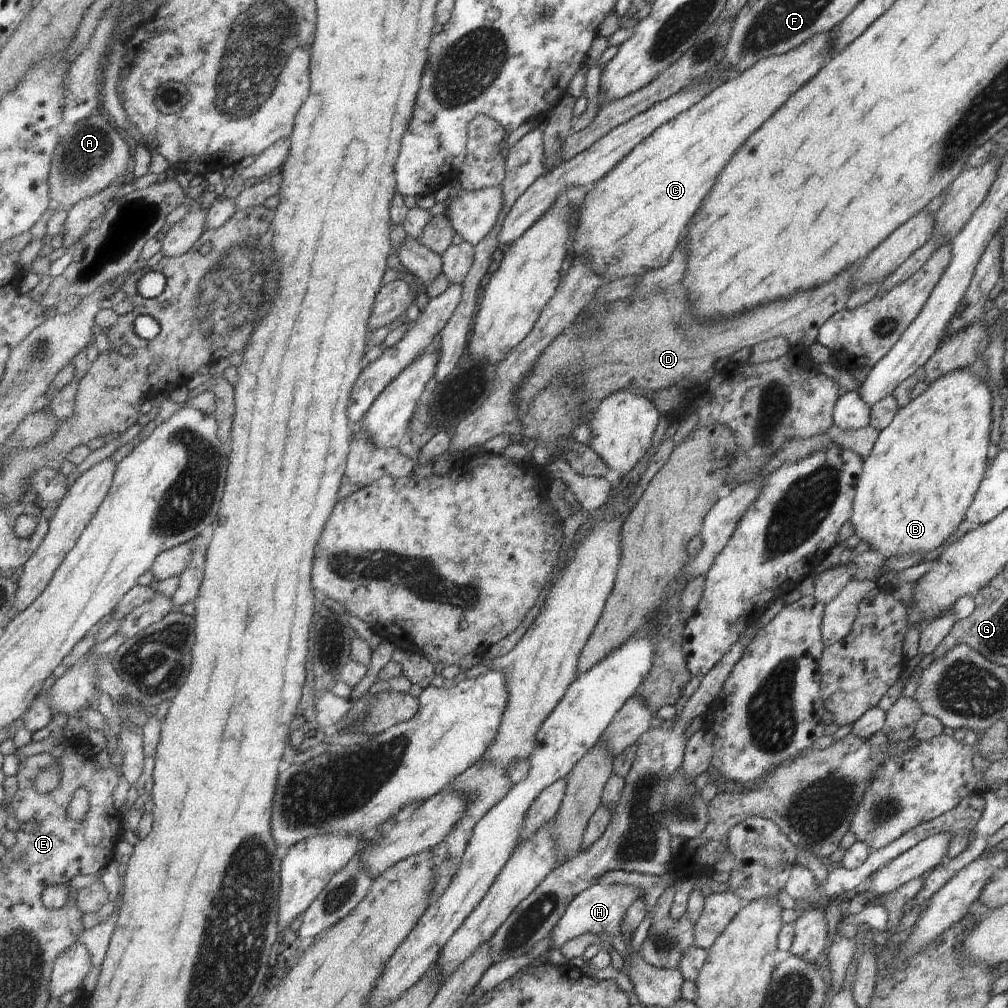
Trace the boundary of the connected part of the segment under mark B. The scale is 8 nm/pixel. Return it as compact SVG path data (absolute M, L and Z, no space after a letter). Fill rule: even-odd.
M977 368L952 371L947 375L941 376L937 381L929 383L929 388L921 396L912 399L905 407L899 408L892 422L884 430L879 431L875 445L872 447L868 458L863 461L863 469L855 490L853 511L849 518L854 526L856 536L860 540L868 542L870 550L878 551L881 555L885 556L886 560L914 553L922 555L942 546L958 530L958 527L962 524L962 520L966 519L966 511L974 500L975 494L978 492L980 483L984 478L985 468L990 460L986 453L991 443L992 397L991 390L980 379Z

